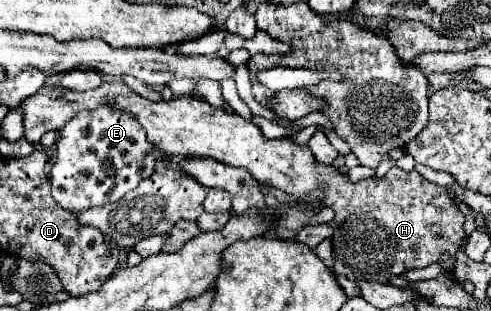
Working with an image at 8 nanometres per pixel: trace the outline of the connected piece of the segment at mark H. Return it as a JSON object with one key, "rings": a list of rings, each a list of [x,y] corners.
{"rings":[[[111,79],[105,81],[101,87],[91,89],[91,91],[67,91],[63,87],[53,87],[47,89],[43,87],[39,93],[33,97],[25,99],[19,107],[25,113],[25,139],[29,143],[37,143],[43,133],[47,131],[59,131],[65,127],[73,115],[77,115],[81,109],[97,109],[103,103],[115,103],[121,109],[127,109],[129,113],[135,115],[135,119],[141,123],[145,129],[149,141],[167,153],[173,153],[177,157],[193,155],[193,157],[211,157],[217,159],[225,165],[231,167],[245,167],[253,179],[257,179],[263,185],[277,187],[285,191],[287,195],[295,197],[297,201],[321,201],[325,207],[335,211],[335,217],[331,221],[331,245],[333,245],[333,271],[337,275],[345,275],[351,281],[365,279],[365,281],[377,281],[377,283],[389,283],[391,277],[403,275],[411,269],[423,269],[429,267],[431,263],[439,263],[441,255],[449,255],[447,263],[443,263],[443,271],[453,271],[455,267],[455,257],[459,249],[463,247],[465,231],[463,231],[463,213],[453,201],[453,197],[447,193],[445,187],[433,185],[425,181],[417,171],[403,171],[399,167],[393,167],[387,171],[385,177],[375,177],[375,179],[363,179],[363,181],[349,181],[347,175],[343,175],[339,169],[333,165],[323,165],[317,163],[313,153],[309,151],[307,145],[297,145],[293,139],[265,139],[259,127],[255,127],[251,121],[239,117],[239,115],[229,115],[217,107],[211,107],[209,103],[197,101],[195,97],[173,97],[171,101],[149,101],[145,97],[139,97],[133,93],[123,81]]]}

